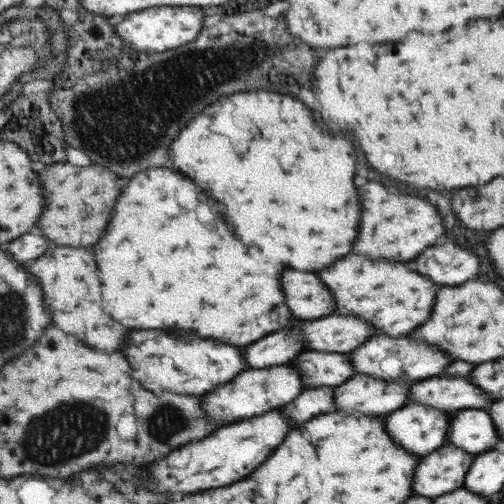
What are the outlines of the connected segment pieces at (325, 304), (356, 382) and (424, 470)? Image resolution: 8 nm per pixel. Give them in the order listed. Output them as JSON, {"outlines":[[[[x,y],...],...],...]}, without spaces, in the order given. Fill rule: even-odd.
{"outlines":[[[[286,270],[282,282],[286,305],[298,319],[316,320],[335,313],[334,297],[316,274]]],[[[358,372],[334,387],[337,411],[362,416],[388,415],[408,404],[410,383],[384,381]]],[[[444,444],[436,452],[428,454],[422,458],[422,464],[418,464],[418,470],[414,474],[414,495],[420,495],[434,499],[464,487],[464,476],[468,474],[472,464],[474,463],[474,456],[470,452],[464,451],[454,445]]]]}

